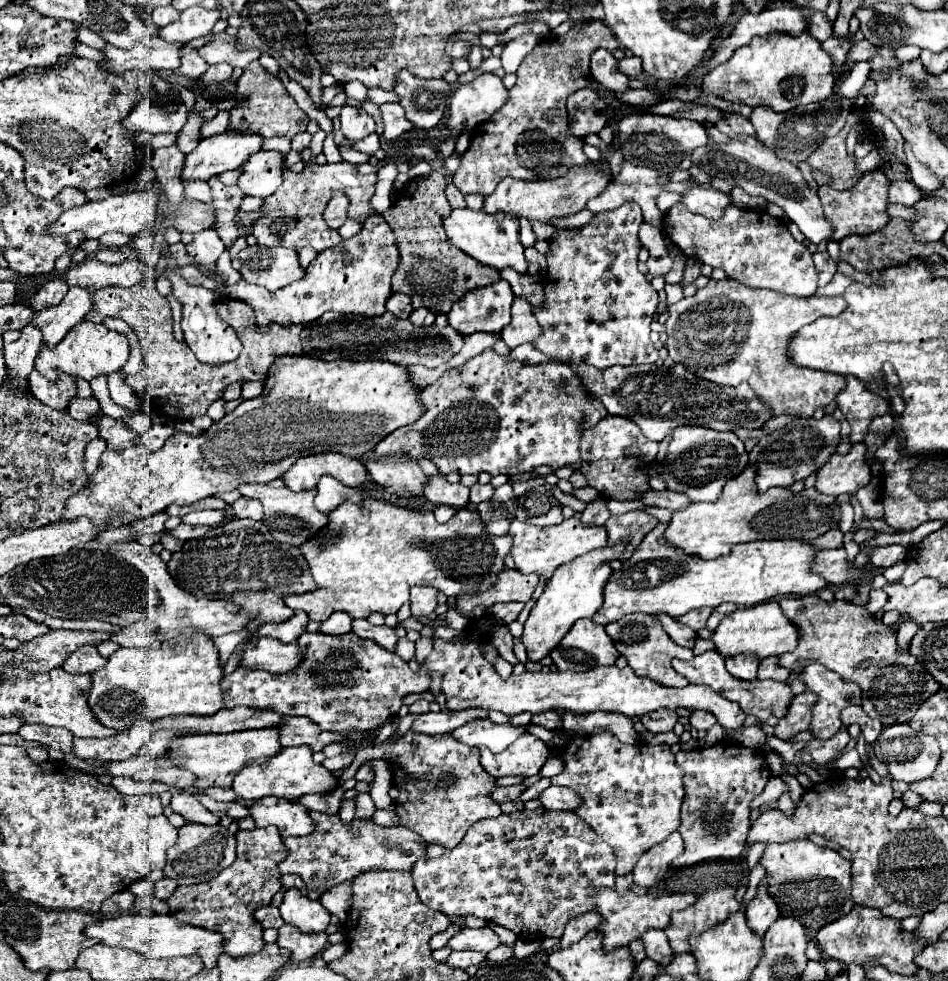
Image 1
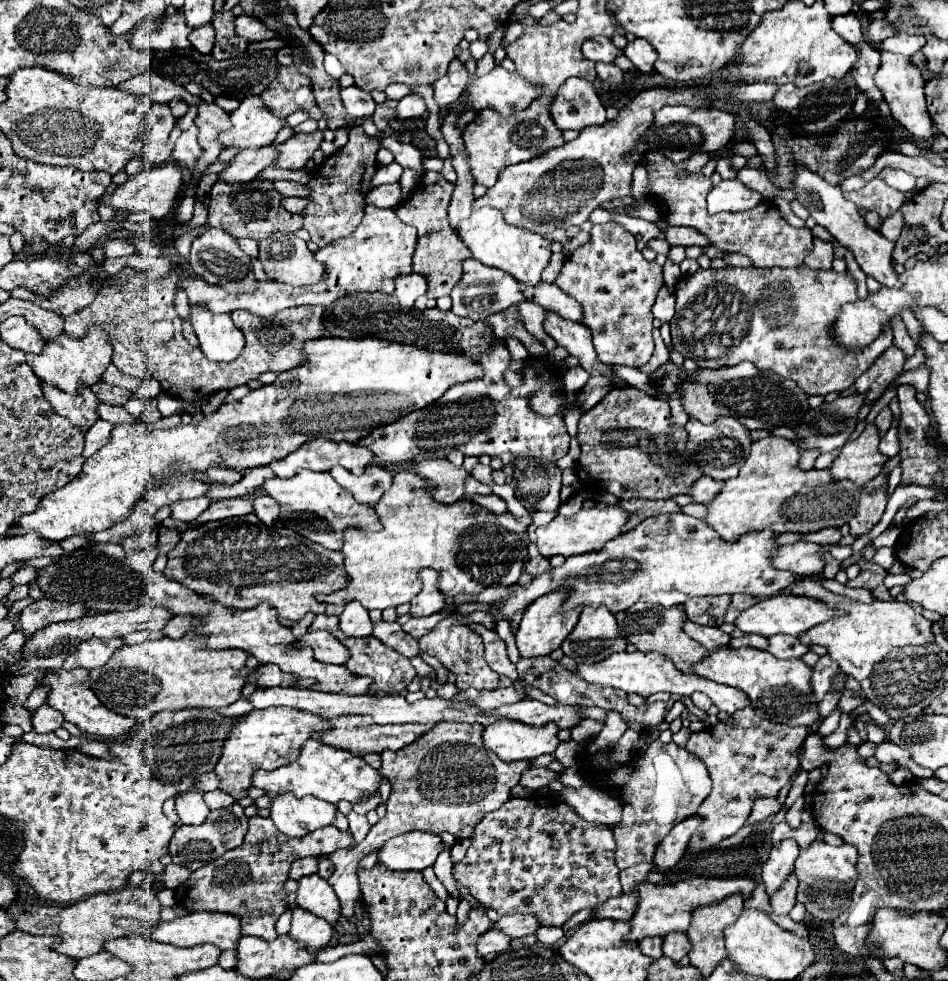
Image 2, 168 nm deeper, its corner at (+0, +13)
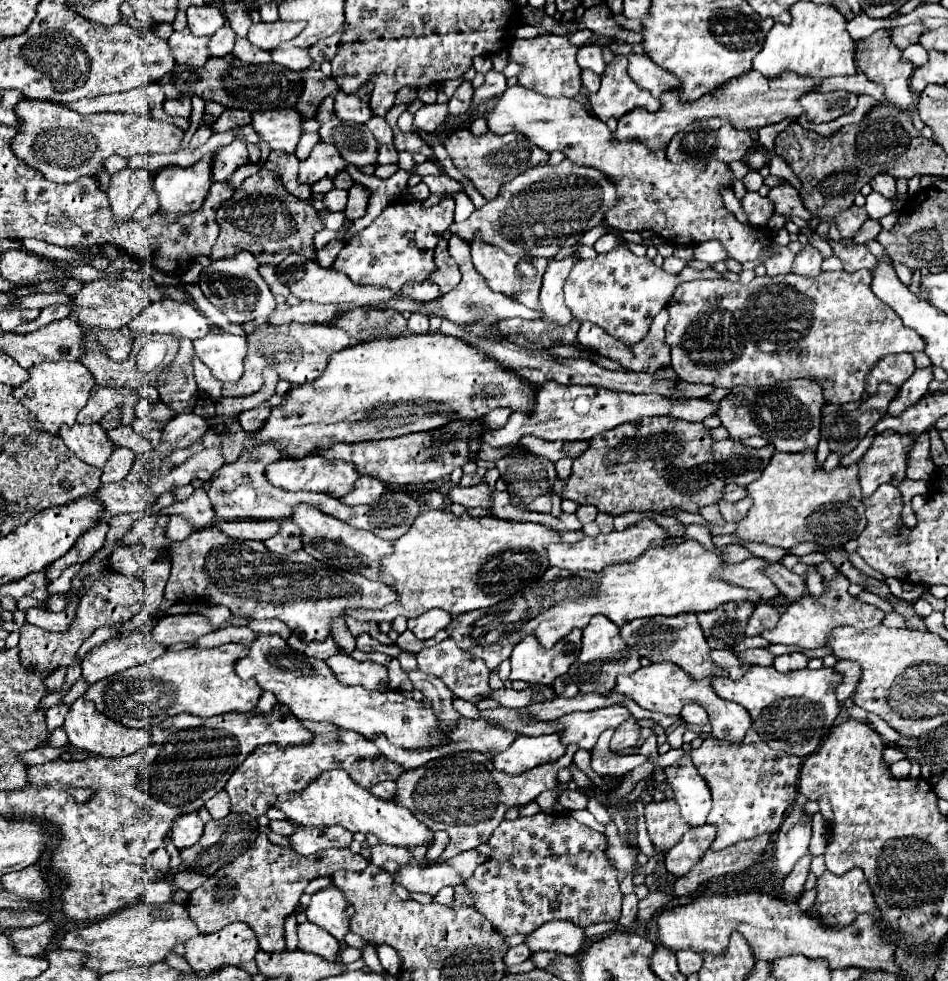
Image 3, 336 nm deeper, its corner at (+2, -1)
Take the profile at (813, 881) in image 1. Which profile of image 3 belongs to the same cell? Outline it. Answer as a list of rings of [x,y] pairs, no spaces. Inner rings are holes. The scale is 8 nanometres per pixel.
[[[851,869],[849,873],[837,877],[829,871],[825,871],[819,879],[817,879],[817,901],[815,901],[815,909],[817,909],[817,917],[823,919],[823,923],[827,927],[847,927],[857,915],[863,913],[877,913],[877,905],[873,899],[873,891],[863,875],[861,869]]]

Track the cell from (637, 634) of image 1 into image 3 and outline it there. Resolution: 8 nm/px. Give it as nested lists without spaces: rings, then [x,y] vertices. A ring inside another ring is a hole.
[[[695,613],[689,615],[675,615],[675,617],[645,617],[645,619],[633,619],[631,623],[621,627],[621,637],[625,643],[639,651],[641,657],[647,657],[649,661],[671,661],[683,667],[691,677],[703,679],[707,675],[719,675],[719,667],[711,661],[711,649],[707,645],[707,639],[701,631],[701,625],[697,621]]]

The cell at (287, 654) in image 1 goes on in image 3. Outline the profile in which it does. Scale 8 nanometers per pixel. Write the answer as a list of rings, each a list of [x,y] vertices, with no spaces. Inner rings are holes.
[[[343,653],[329,657],[327,663],[335,673],[335,677],[345,685],[361,685],[369,691],[377,691],[381,687],[387,689],[389,685],[387,667],[379,663],[373,663],[373,661],[359,663],[351,655],[343,655]]]

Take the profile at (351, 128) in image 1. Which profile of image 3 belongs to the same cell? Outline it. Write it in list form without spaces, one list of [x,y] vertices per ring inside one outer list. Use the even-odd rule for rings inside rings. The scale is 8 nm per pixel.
[[[361,87],[357,95],[349,95],[343,91],[335,93],[335,113],[341,121],[351,123],[367,123],[371,119],[371,107],[369,107],[369,91],[371,87]]]

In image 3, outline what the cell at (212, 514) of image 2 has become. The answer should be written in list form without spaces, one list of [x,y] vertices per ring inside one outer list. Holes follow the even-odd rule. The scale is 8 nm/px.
[[[231,521],[231,523],[217,523],[225,535],[233,539],[257,539],[265,541],[269,535],[277,535],[279,521]]]

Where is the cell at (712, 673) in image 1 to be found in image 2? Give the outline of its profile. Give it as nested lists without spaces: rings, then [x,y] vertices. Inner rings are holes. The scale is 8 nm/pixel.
[[[719,647],[711,651],[703,661],[695,663],[691,671],[709,681],[727,679],[727,681],[717,681],[717,683],[741,689],[751,699],[751,707],[763,719],[785,723],[785,725],[809,727],[819,717],[817,705],[811,693],[811,685],[809,685],[811,669],[801,659],[779,661],[767,651],[759,651],[759,649]]]

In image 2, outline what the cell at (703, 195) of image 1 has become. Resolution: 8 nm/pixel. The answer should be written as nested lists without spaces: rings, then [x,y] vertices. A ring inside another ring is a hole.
[[[737,179],[731,181],[721,181],[715,185],[709,195],[707,195],[707,209],[709,213],[719,213],[719,211],[745,211],[763,201],[761,193],[749,189]]]

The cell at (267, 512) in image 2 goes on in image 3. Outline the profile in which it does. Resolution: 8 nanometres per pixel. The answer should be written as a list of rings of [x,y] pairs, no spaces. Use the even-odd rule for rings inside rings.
[[[285,519],[281,521],[281,531],[265,541],[265,547],[273,553],[281,553],[281,555],[289,555],[293,551],[303,549],[303,539],[301,539],[301,529],[291,521]]]

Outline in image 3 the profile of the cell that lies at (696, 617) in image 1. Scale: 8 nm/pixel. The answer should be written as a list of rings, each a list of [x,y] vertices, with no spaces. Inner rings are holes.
[[[729,603],[729,607],[717,607],[709,613],[701,613],[699,623],[703,627],[703,633],[709,641],[711,649],[733,649],[737,643],[741,643],[741,639],[745,637],[745,627],[749,623],[749,617],[755,611],[755,603]]]

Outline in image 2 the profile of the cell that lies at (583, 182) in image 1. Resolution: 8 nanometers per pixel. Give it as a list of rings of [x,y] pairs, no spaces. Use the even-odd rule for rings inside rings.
[[[661,87],[643,91],[625,109],[621,109],[613,121],[599,127],[585,127],[577,139],[565,143],[563,147],[551,149],[549,153],[535,157],[535,161],[523,161],[503,169],[497,183],[481,199],[475,199],[473,209],[489,205],[503,211],[509,223],[535,233],[581,225],[603,201],[631,195],[631,173],[639,157],[647,151],[641,137],[651,127],[653,113],[663,105],[711,107],[713,101],[691,91],[675,93]]]

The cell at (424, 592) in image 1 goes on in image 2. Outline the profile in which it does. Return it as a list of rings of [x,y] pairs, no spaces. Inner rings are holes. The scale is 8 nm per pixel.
[[[421,569],[419,571],[419,579],[423,583],[419,595],[411,601],[411,615],[413,617],[423,617],[423,615],[433,615],[437,611],[441,611],[445,607],[443,601],[443,593],[439,593],[435,581],[437,581],[437,573],[435,569]]]

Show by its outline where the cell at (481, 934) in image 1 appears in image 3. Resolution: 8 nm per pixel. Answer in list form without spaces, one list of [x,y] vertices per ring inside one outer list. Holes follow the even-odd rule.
[[[549,921],[535,929],[525,945],[531,951],[559,951],[565,955],[575,955],[585,945],[587,935],[581,927],[567,921]]]

